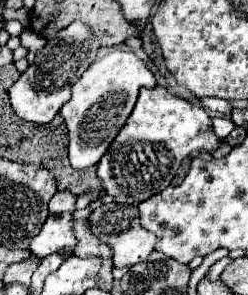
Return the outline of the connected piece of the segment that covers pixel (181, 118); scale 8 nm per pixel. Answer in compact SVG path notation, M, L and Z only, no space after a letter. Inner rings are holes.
M160 85L154 89L140 89L132 115L98 163L98 179L112 197L128 195L132 199L146 201L170 185L180 163L192 151L212 153L218 143L220 139L216 139L210 117L202 107L168 93Z

